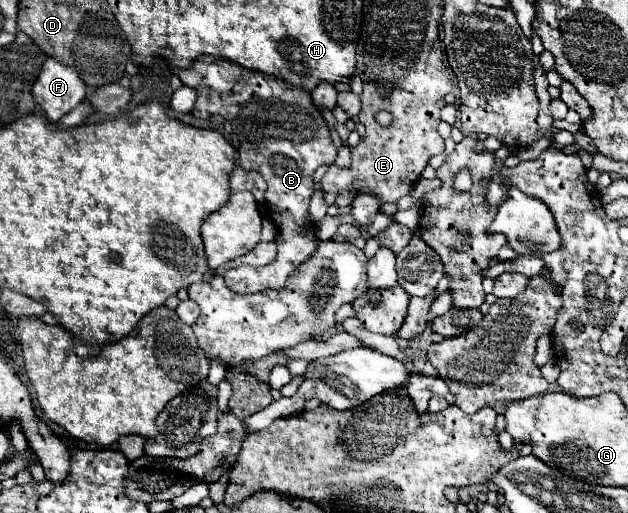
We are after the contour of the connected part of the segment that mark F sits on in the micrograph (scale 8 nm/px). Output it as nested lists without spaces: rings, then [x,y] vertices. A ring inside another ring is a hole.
[[[47,57],[31,91],[37,107],[51,121],[59,121],[87,97],[87,83],[77,69]]]

